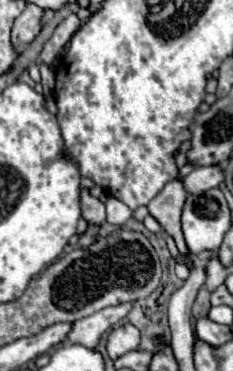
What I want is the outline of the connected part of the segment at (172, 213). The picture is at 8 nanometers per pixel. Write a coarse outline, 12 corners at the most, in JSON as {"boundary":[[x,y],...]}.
{"boundary":[[172,180],[146,206],[160,226],[188,254],[182,214],[188,192]]}

